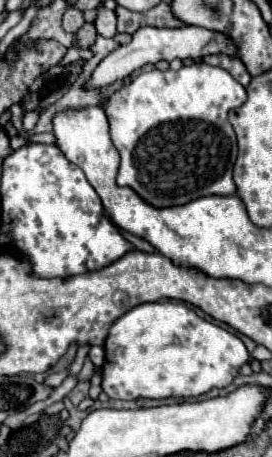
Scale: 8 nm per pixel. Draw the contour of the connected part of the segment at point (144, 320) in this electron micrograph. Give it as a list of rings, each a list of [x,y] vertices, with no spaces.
[[[156,301],[142,303],[118,317],[108,333],[104,343],[106,363],[104,363],[104,379],[102,389],[110,399],[190,399],[210,389],[228,387],[238,369],[250,361],[250,353],[246,345],[224,327],[218,327],[202,317],[198,317],[190,307],[178,301]]]

